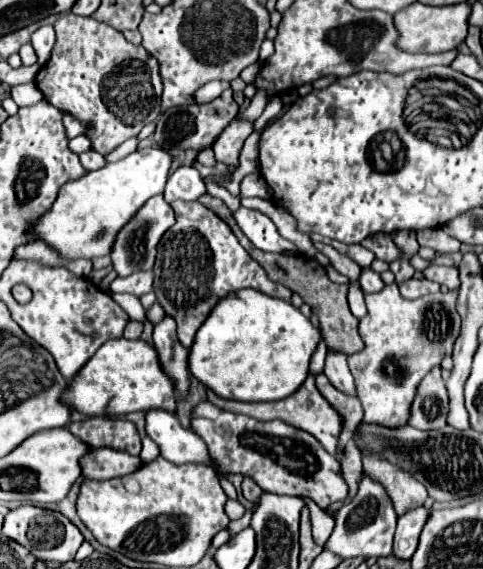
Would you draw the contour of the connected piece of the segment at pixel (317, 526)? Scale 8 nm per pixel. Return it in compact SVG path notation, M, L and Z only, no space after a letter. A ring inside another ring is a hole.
M301 498L301 500L307 504L307 508L309 508L309 512L311 512L313 540L315 540L319 546L323 546L323 544L325 544L325 538L329 538L329 530L333 530L333 518L331 518L325 510L321 510L311 498Z

